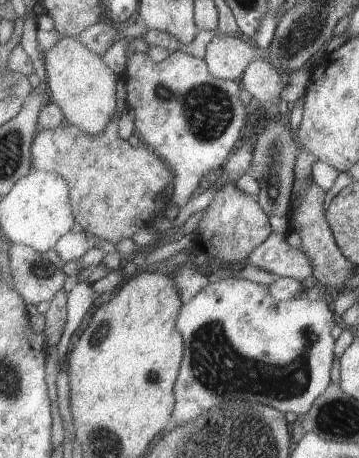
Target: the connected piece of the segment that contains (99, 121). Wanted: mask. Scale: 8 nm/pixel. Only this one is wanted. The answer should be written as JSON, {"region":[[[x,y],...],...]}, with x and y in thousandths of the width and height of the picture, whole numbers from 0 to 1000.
{"region":[[[181,79],[128,116],[128,170],[148,225],[178,242],[181,269],[212,273],[237,293],[279,295],[329,247],[323,212],[337,168],[292,138],[287,124],[220,85]]]}

